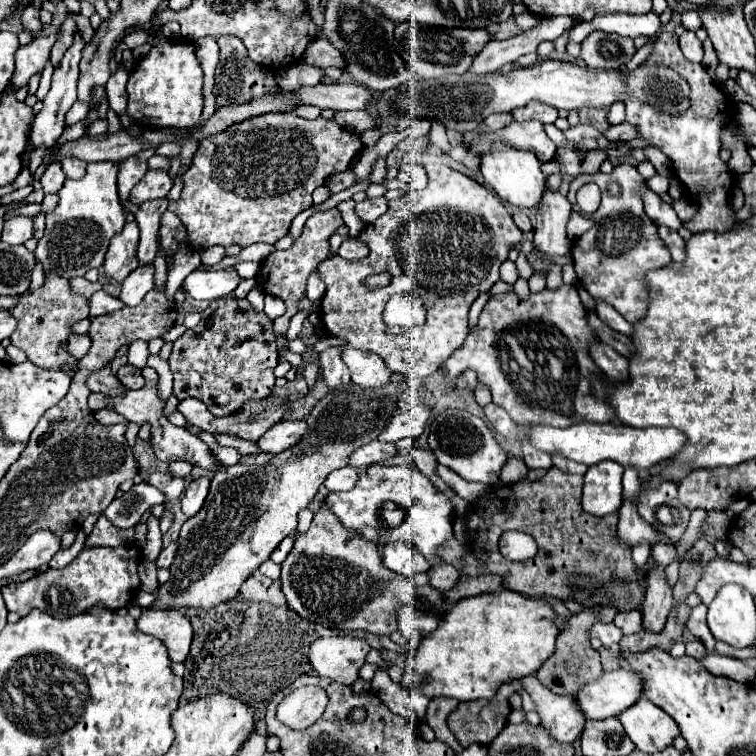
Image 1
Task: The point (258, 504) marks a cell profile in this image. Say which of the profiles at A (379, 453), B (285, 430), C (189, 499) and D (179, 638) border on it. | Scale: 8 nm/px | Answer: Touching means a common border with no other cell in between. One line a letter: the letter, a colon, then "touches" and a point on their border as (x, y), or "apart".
A: touches (358, 448)
B: touches (297, 441)
C: touches (203, 501)
D: touches (166, 608)

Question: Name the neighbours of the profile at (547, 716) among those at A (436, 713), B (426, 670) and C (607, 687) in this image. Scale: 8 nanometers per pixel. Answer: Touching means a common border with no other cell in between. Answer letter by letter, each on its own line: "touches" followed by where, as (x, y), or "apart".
A: apart
B: touches (524, 677)
C: touches (578, 708)

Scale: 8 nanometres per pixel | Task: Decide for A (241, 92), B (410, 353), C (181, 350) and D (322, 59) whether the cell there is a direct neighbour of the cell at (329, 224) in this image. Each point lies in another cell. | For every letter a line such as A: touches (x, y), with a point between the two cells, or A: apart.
A: apart
B: touches (322, 261)
C: touches (273, 330)
D: apart

